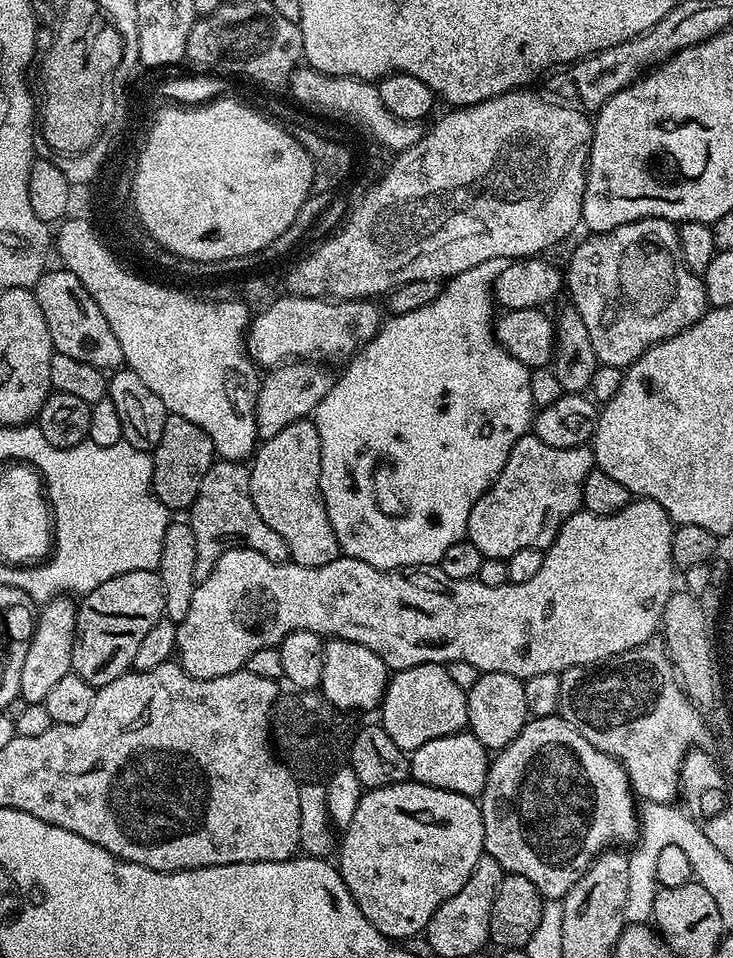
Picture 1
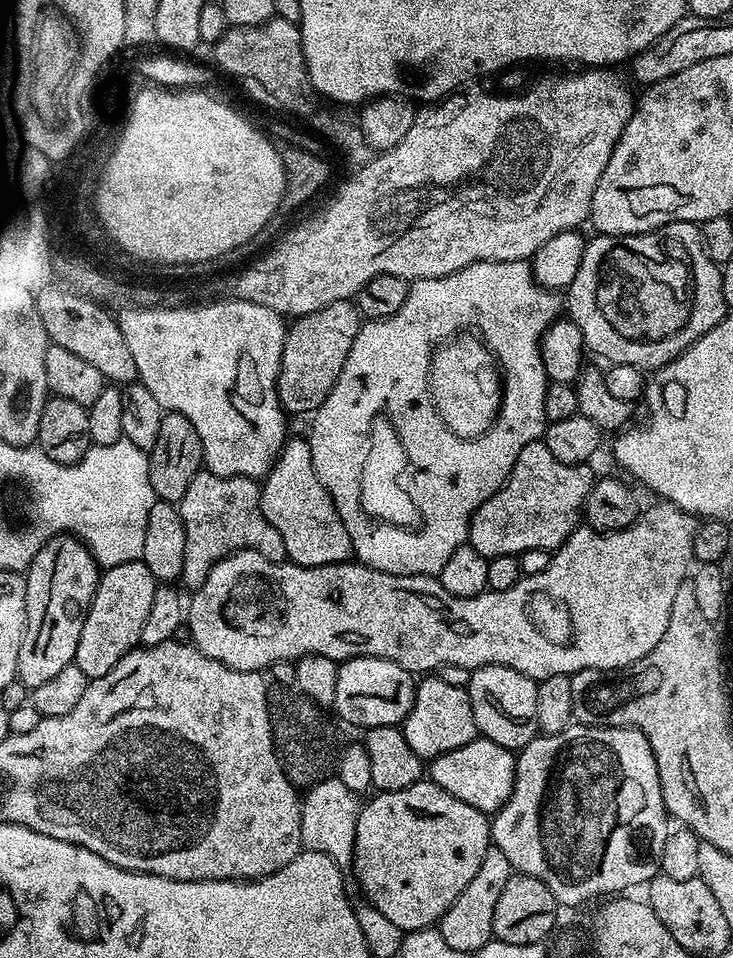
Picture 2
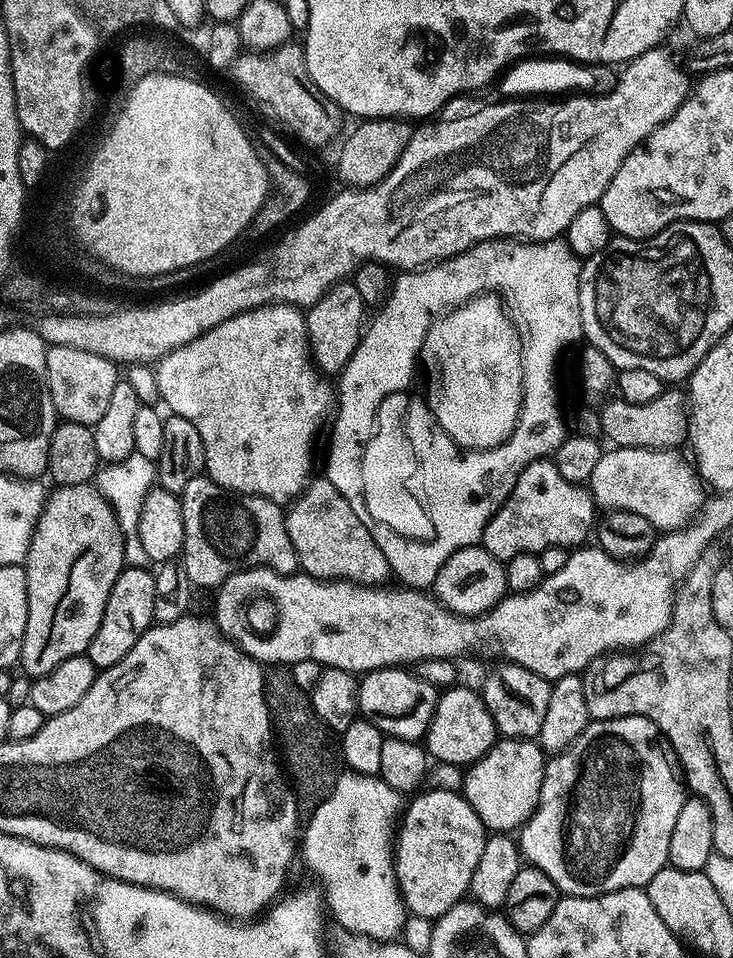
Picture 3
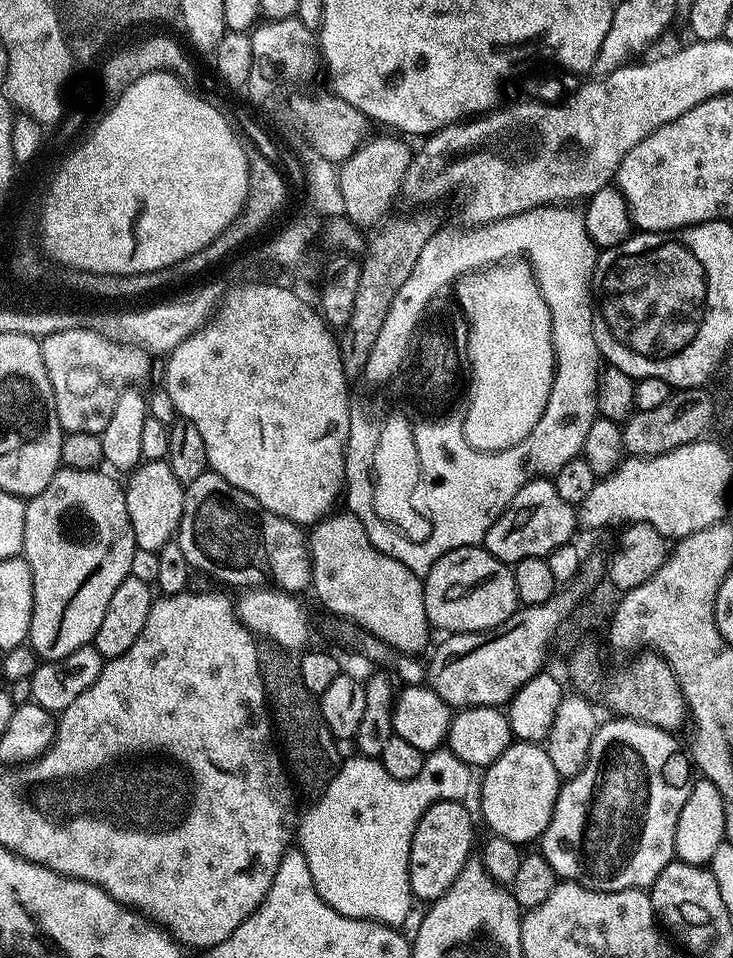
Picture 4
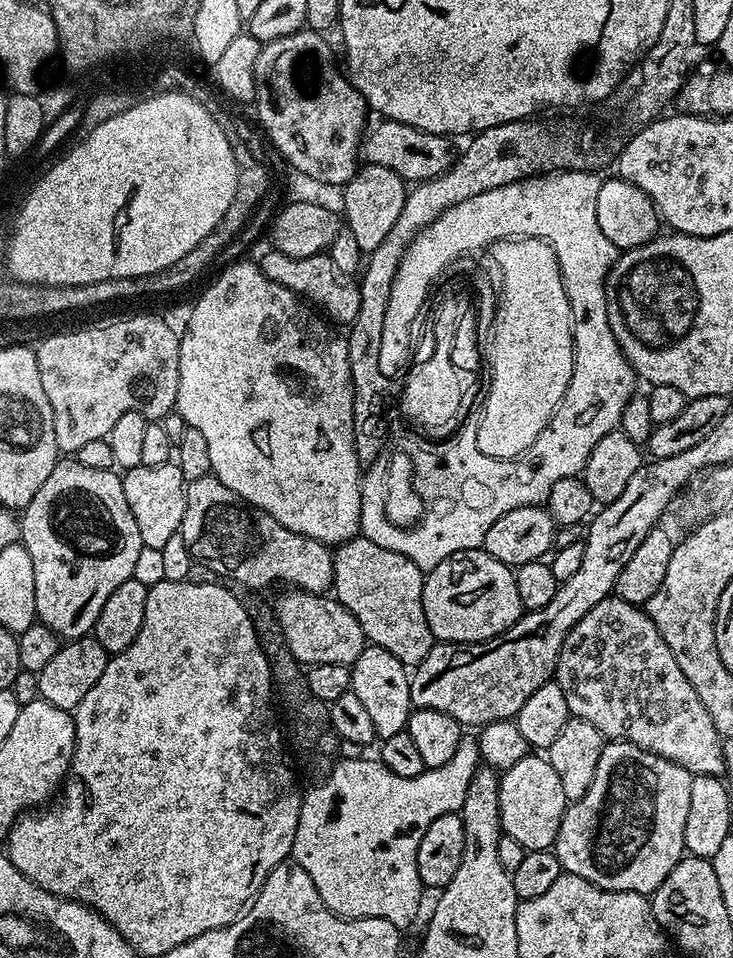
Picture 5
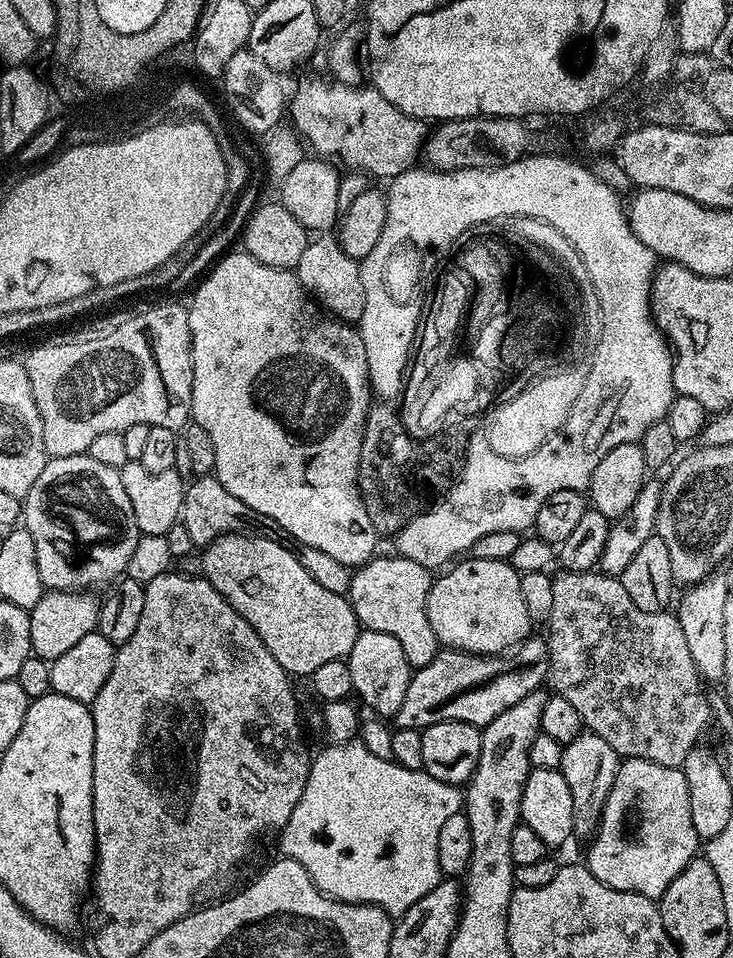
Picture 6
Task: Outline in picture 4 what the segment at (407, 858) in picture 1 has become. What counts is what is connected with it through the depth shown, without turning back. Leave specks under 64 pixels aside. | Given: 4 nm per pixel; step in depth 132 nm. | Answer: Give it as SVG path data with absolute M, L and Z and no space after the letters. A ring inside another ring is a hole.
M443 800L437 804L431 804L426 814L422 814L414 830L408 863L410 886L413 897L417 901L431 902L442 894L446 894L454 878L458 878L460 871L468 865L473 855L472 839L475 838L476 832L472 829L472 816L464 807L461 801Z

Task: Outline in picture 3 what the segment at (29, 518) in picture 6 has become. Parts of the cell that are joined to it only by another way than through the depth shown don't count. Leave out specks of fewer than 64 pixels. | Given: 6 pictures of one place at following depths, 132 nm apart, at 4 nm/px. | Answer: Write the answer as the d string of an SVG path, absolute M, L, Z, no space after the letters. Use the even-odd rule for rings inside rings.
M91 483L79 484L78 486L60 486L55 489L56 493L44 503L44 510L36 523L36 533L32 535L32 541L28 547L28 559L26 561L26 582L28 583L28 617L26 618L26 630L22 638L22 650L20 651L19 667L29 677L35 678L42 674L50 674L58 662L66 662L66 658L83 656L88 651L90 642L102 622L102 610L106 610L106 598L110 598L110 590L118 578L118 574L123 572L126 565L124 563L124 539L119 525L116 522L116 515L109 507L108 501L101 495L99 487Z

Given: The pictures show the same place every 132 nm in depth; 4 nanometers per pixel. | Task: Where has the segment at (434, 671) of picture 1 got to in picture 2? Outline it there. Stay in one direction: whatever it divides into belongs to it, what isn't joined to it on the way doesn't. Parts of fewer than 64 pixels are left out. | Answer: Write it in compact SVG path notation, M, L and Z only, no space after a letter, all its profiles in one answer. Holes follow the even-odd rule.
M436 674L425 675L417 683L412 713L404 720L402 731L414 754L418 754L425 762L431 762L435 756L450 750L458 750L458 746L466 746L466 742L478 736L468 689L450 686L450 682L442 682Z

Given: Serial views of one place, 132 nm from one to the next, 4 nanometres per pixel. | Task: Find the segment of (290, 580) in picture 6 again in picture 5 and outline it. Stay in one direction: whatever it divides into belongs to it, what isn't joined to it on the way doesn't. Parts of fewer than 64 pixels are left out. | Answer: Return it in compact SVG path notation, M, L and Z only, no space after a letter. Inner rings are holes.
M293 589L277 603L277 616L287 645L297 661L304 666L333 663L351 666L368 646L358 620L335 597Z

